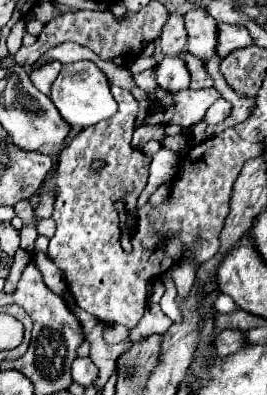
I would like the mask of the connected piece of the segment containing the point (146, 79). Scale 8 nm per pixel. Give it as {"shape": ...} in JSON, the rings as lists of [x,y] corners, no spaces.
{"shape":[[[151,68],[151,70],[141,72],[141,74],[133,76],[133,78],[135,78],[137,86],[139,86],[139,88],[143,88],[143,90],[147,90],[147,92],[151,92],[151,90],[155,90],[155,88],[157,88],[157,82],[153,80],[153,78],[155,78],[155,70],[153,70],[153,68]]]}

